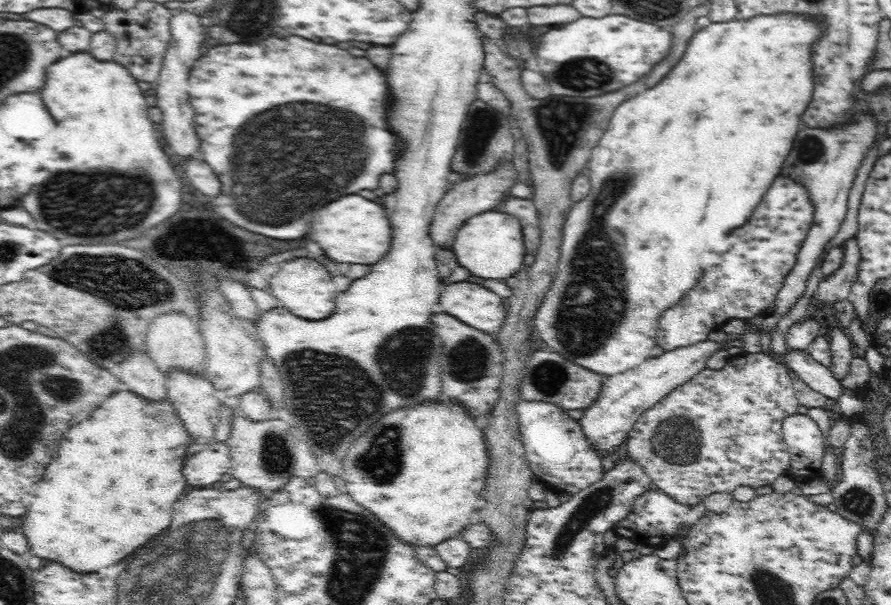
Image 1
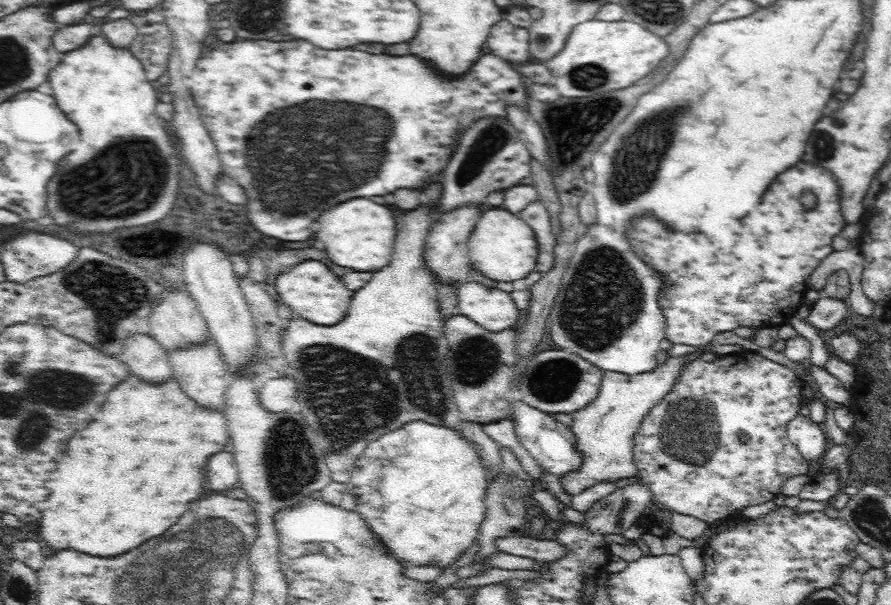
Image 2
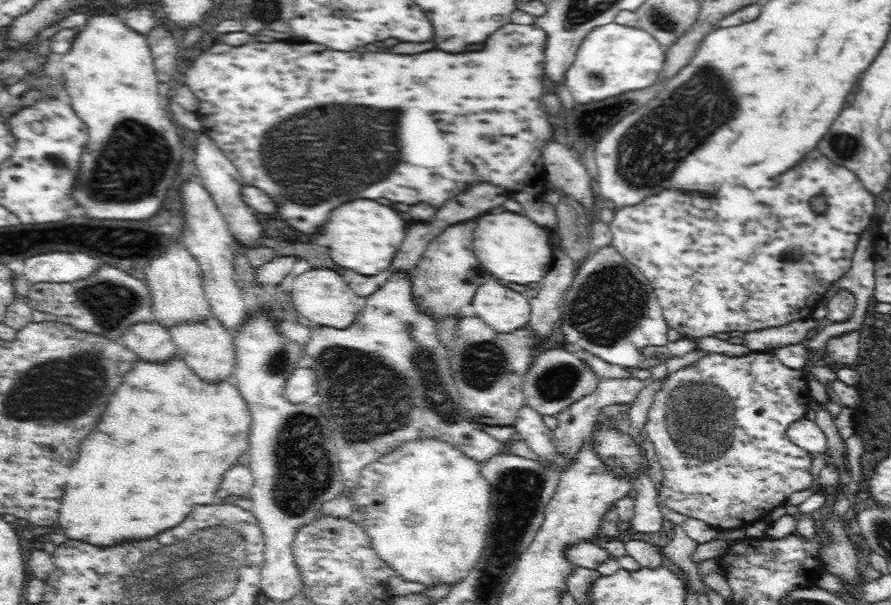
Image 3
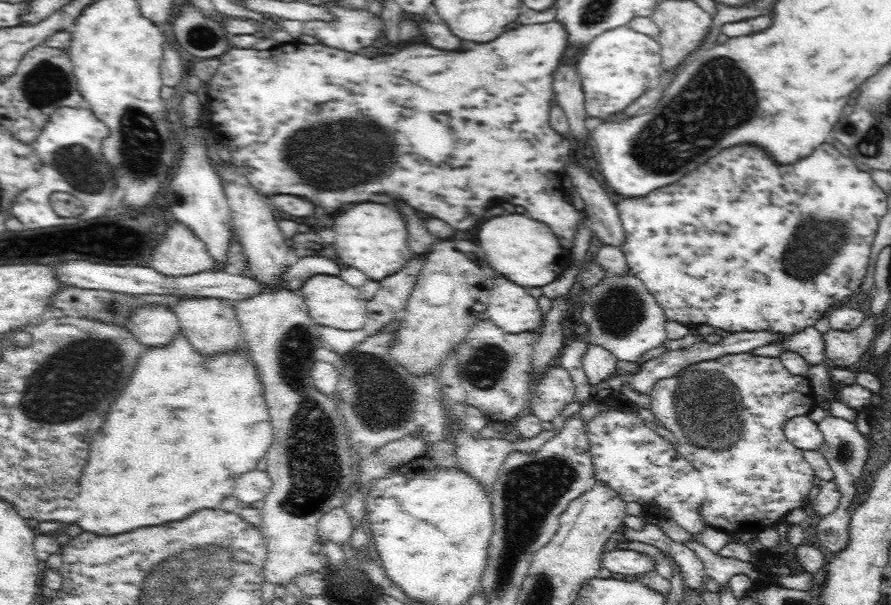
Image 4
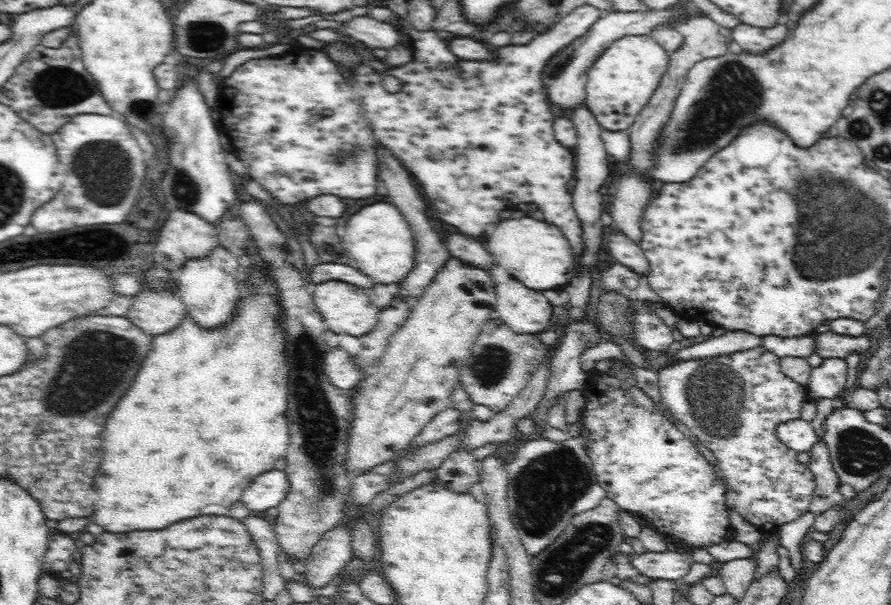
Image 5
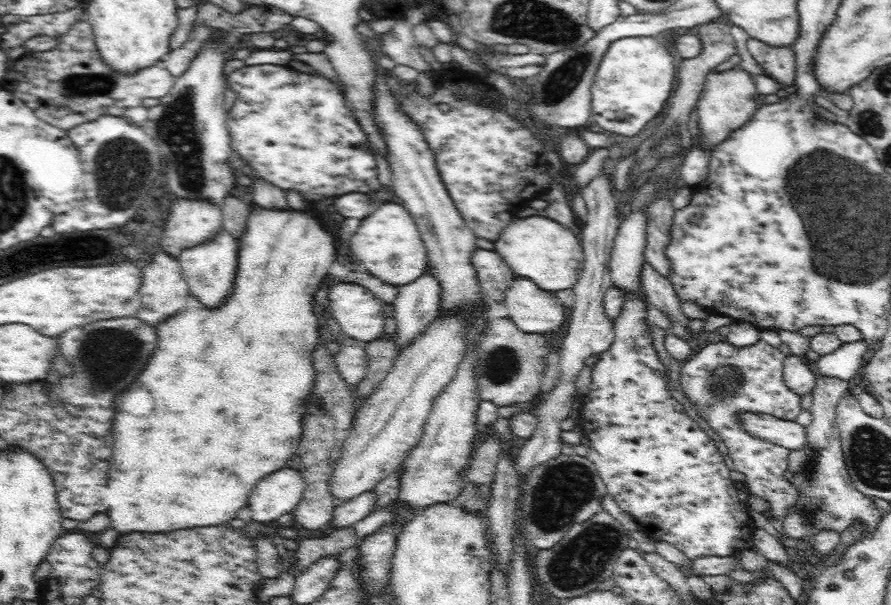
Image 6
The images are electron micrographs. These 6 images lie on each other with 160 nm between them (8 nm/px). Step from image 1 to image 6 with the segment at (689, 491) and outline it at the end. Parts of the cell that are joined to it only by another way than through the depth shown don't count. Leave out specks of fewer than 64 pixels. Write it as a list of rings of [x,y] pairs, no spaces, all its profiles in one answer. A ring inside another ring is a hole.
[[[723,340],[694,353],[680,368],[680,381],[686,391],[686,396],[680,396],[680,404],[684,405],[684,410],[686,402],[698,406],[700,414],[708,420],[705,425],[710,424],[707,435],[716,448],[720,448],[728,468],[740,476],[738,485],[744,496],[760,500],[768,520],[784,520],[799,496],[799,488],[792,484],[796,476],[788,476],[786,472],[791,450],[750,435],[744,431],[739,416],[744,412],[757,412],[794,421],[801,413],[799,394],[784,383],[784,359],[778,347],[762,340],[750,346],[734,346]]]

